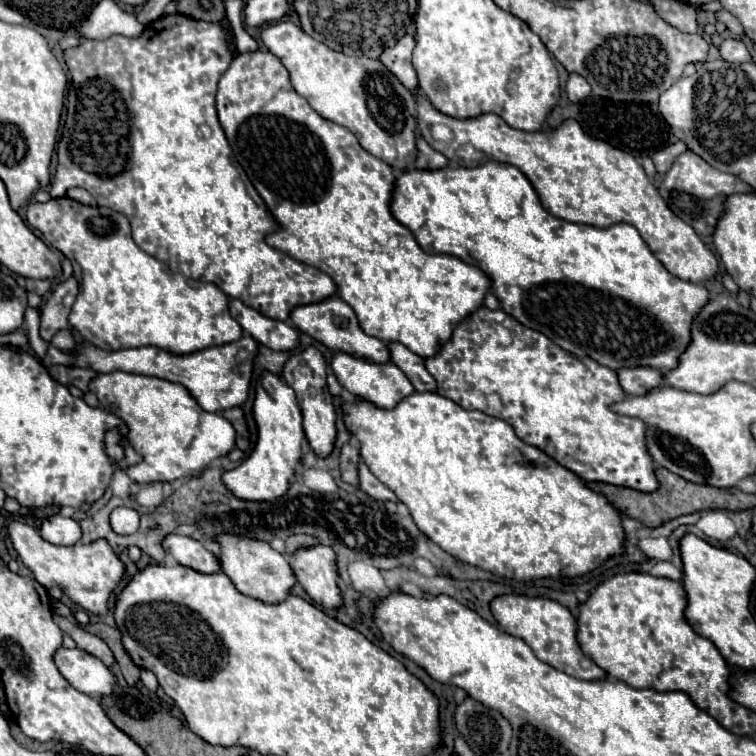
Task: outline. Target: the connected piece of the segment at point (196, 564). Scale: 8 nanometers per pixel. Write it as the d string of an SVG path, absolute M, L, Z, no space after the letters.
M166 534L162 538L162 546L164 546L164 552L182 566L190 566L204 574L212 574L212 572L220 570L216 554L194 538Z

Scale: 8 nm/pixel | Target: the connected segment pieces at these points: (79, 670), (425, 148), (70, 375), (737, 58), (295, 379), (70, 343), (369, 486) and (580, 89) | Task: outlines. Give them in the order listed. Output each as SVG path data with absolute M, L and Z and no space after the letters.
M60 646L54 654L54 662L60 674L80 692L100 698L112 692L114 674L104 666L96 656L80 650L80 648L64 648Z
M420 134L416 136L416 148L418 148L418 156L416 156L416 162L414 162L416 168L436 170L436 168L444 168L444 166L450 164L450 160L444 154L436 152Z
M46 366L48 374L56 378L56 382L62 382L64 386L76 386L82 392L88 392L88 382L96 376L94 370L88 368L66 368L66 366Z
M726 38L720 48L718 48L720 56L726 62L752 62L752 56L746 48L746 44L742 40L734 40L734 38Z
M304 348L302 352L292 354L284 364L282 378L296 392L296 398L298 398L298 404L302 410L302 418L304 418L304 434L308 438L308 444L312 446L312 450L318 456L328 456L332 452L334 438L336 438L336 412L334 412L332 396L326 386L324 356L316 348Z
M60 330L54 338L52 338L52 344L56 346L56 348L62 348L62 350L74 350L74 338L72 338L72 332L70 330Z
M360 462L358 466L358 480L360 480L360 490L366 492L368 496L384 502L384 500L392 500L392 502L398 502L398 498L394 496L392 490L388 490L370 470L364 462Z
M570 74L566 84L566 94L570 102L582 102L590 96L590 84L580 74Z

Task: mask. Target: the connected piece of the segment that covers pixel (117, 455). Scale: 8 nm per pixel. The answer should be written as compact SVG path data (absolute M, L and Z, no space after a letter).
M108 430L106 438L106 454L112 458L112 460L122 460L124 458L124 448L122 448L122 434L118 430Z

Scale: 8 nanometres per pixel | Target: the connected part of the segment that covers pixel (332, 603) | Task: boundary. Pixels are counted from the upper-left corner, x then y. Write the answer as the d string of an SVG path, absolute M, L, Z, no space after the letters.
M324 544L298 548L292 554L292 572L306 594L324 608L338 608L342 604L340 588L336 584L334 550Z

